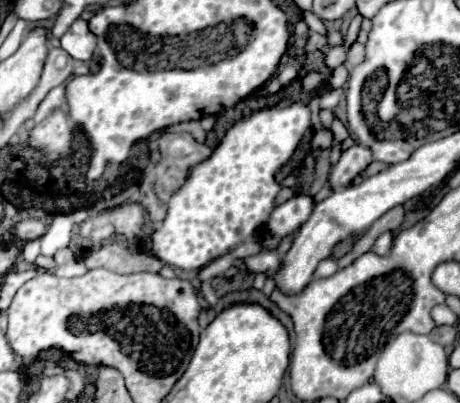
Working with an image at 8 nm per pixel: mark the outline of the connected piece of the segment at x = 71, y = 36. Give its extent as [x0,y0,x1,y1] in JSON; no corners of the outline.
[60,19,96,61]

